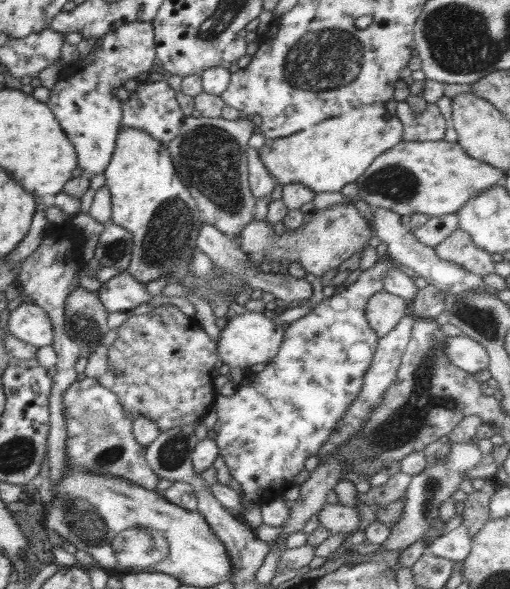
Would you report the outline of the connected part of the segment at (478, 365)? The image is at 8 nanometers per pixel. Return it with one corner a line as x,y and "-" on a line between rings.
465,335
448,337
446,345
446,357
458,368
472,374
489,368
489,355
476,340

